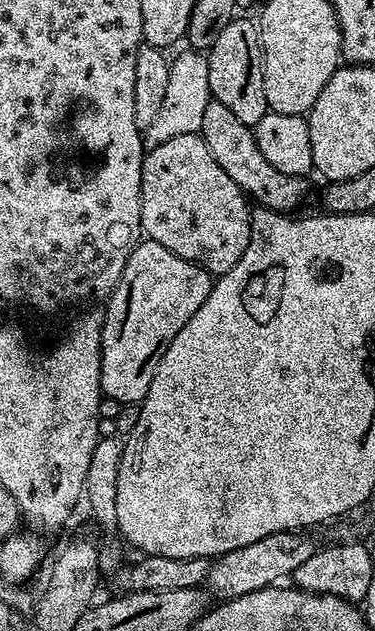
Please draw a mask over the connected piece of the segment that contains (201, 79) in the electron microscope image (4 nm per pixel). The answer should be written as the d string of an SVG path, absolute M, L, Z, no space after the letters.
M186 48L176 59L170 61L166 93L155 118L143 130L142 144L146 151L161 146L170 138L181 134L198 133L202 126L204 111L212 99L208 57L199 50Z

